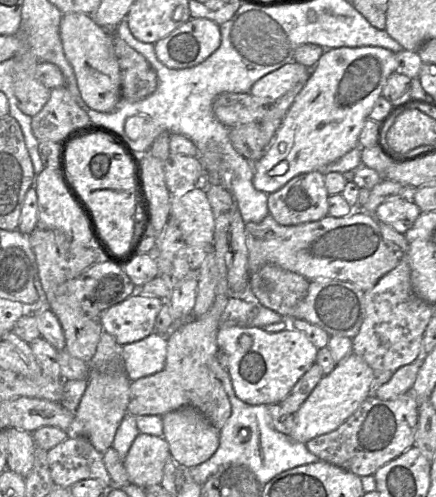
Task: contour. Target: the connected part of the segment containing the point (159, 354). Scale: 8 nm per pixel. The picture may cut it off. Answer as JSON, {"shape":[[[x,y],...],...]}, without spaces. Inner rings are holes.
{"shape":[[[152,333],[148,337],[122,346],[122,366],[135,381],[160,372],[166,362],[167,336]]]}

